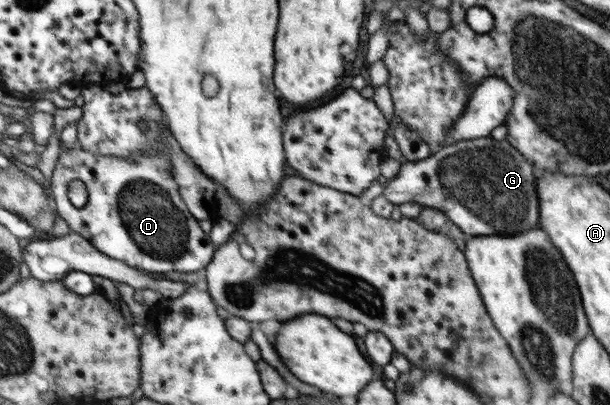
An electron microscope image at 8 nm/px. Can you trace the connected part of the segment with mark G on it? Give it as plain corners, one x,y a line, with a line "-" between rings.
491,136
452,142
422,161
408,161
400,166
400,172
387,181
383,195
395,205
417,202
424,207
440,209
468,236
514,236
539,224
539,198
537,172
534,165
520,154
506,139
495,140

